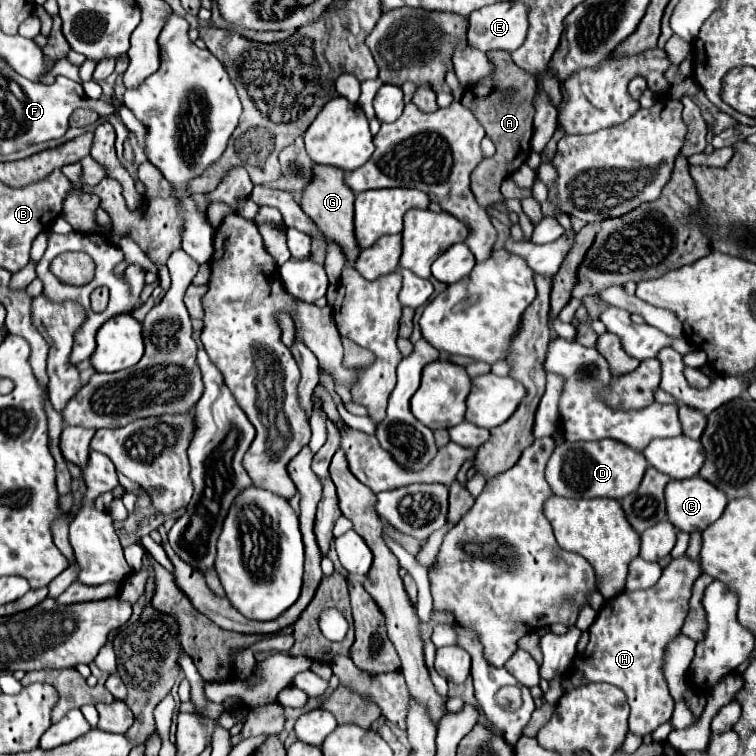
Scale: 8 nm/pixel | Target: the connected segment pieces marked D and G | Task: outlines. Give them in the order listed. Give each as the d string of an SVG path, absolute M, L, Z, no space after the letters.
M615 439L601 441L581 441L581 443L561 443L555 447L545 477L555 495L561 497L611 497L623 499L631 491L635 491L645 475L647 461L641 451L633 451L625 447L625 443L617 443Z
M315 165L313 167L313 183L305 187L301 193L301 209L313 219L313 223L321 229L321 233L335 241L337 245L341 243L345 255L355 261L359 255L359 247L355 241L355 231L353 231L353 199L355 193L343 183L343 171L337 167L325 167L325 165Z

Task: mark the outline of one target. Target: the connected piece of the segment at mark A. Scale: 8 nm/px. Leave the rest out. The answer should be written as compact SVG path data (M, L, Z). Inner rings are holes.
M491 51L487 53L487 57L491 59L491 63L497 67L495 75L491 79L485 79L469 89L465 89L461 105L467 107L469 111L473 111L473 115L477 117L477 121L481 121L485 135L495 143L497 151L493 157L489 157L487 161L481 161L475 171L471 173L471 191L477 199L477 203L481 207L489 207L493 203L503 201L503 195L499 191L503 179L507 179L511 173L515 173L529 157L531 153L531 135L533 135L533 115L535 109L531 105L535 89L537 89L537 79L525 71L521 71L513 59L511 53L507 51ZM511 89L515 93L515 101L505 103L503 91Z

